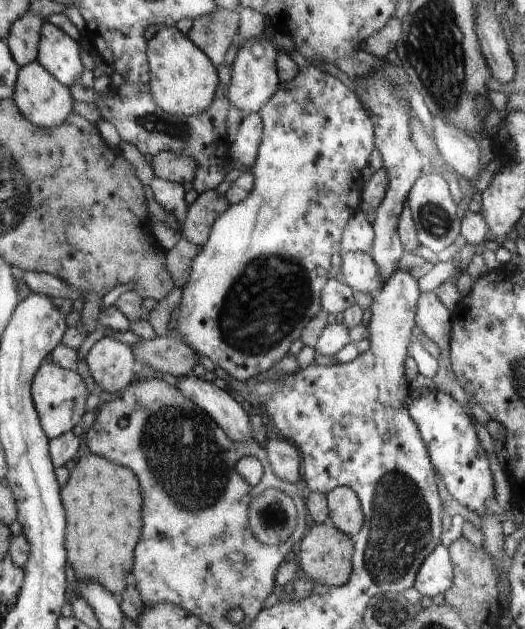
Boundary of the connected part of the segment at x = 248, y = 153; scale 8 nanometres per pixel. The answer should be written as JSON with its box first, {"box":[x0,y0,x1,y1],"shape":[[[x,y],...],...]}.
{"box":[229,113,261,170],"shape":[[[259,113],[244,115],[235,141],[229,145],[232,158],[243,162],[250,170],[256,162],[261,144],[261,117]]]}

